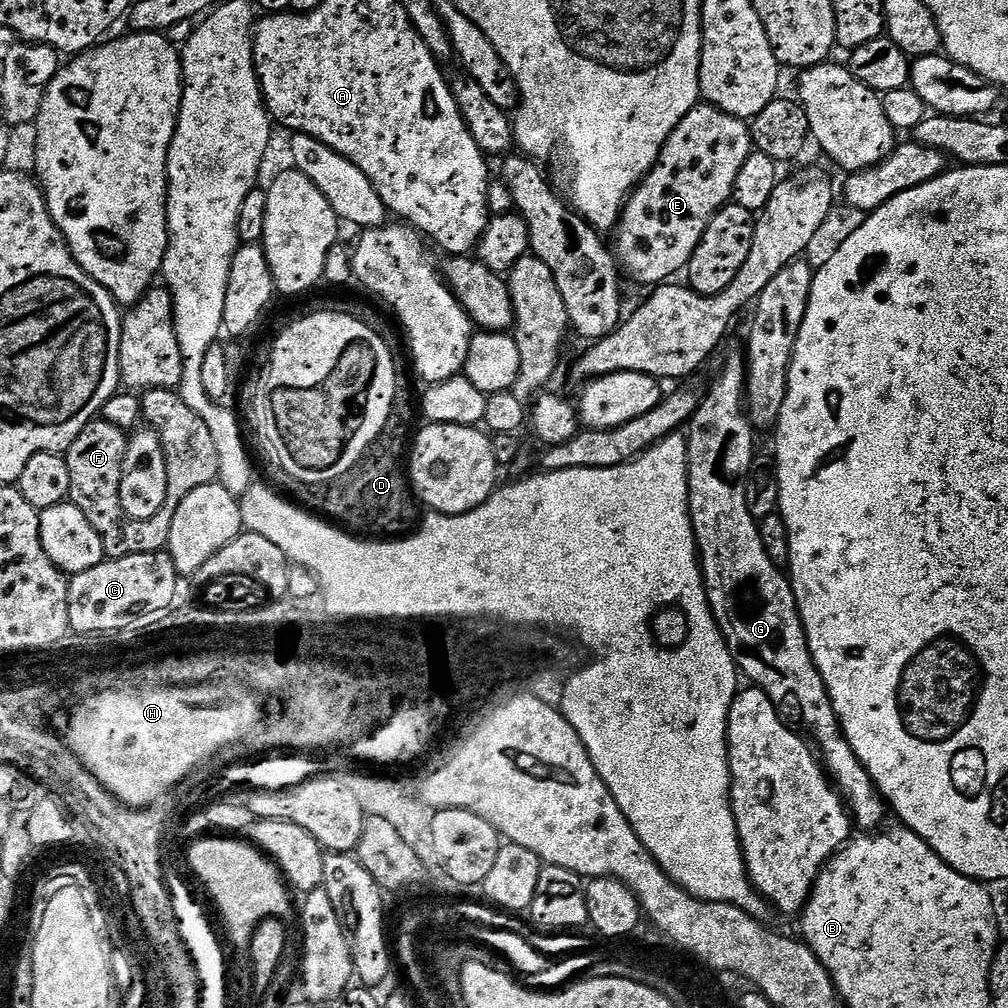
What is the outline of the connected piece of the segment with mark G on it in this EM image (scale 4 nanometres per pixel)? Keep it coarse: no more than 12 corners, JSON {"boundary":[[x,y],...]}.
{"boundary":[[746,360],[686,425],[688,513],[737,669],[804,723],[855,827],[886,801],[840,729],[746,502]]}

